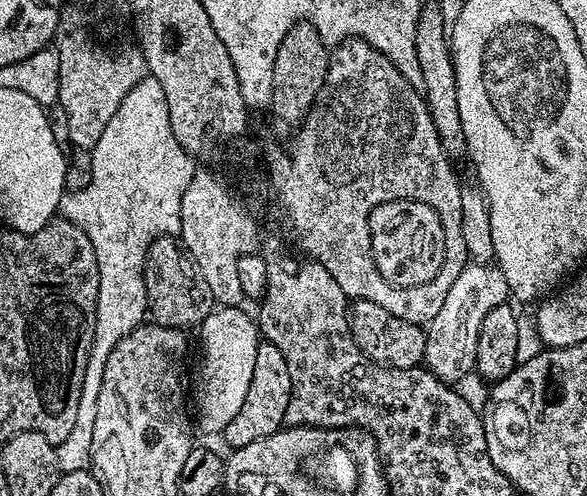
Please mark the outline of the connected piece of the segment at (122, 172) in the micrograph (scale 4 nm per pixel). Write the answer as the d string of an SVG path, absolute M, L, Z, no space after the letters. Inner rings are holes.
M145 76L138 84L134 84L134 88L130 88L130 92L126 92L118 112L110 116L110 124L106 124L98 144L92 146L90 157L92 171L88 174L89 182L85 184L84 190L65 193L58 211L59 217L70 220L70 224L82 228L82 232L90 236L90 244L94 244L94 256L98 260L98 304L92 351L86 364L86 376L82 376L82 396L78 396L74 428L70 428L66 440L55 443L61 474L88 470L92 465L94 416L98 416L98 391L102 389L102 372L106 372L106 360L110 352L118 348L118 340L130 336L130 332L137 330L145 321L148 314L144 279L146 252L155 238L179 235L182 196L194 173L193 159L185 153L178 140L174 140L170 112L166 108L166 92L162 92L162 84L158 84L158 80L151 76Z

